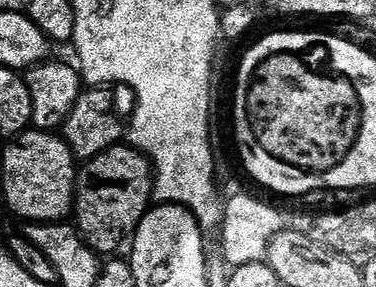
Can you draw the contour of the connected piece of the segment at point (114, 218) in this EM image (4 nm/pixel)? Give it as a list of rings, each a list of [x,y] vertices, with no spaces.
[[[131,144],[111,146],[106,152],[87,159],[79,171],[78,229],[97,254],[115,255],[119,251],[116,249],[135,235],[153,198],[154,166],[148,155]]]

